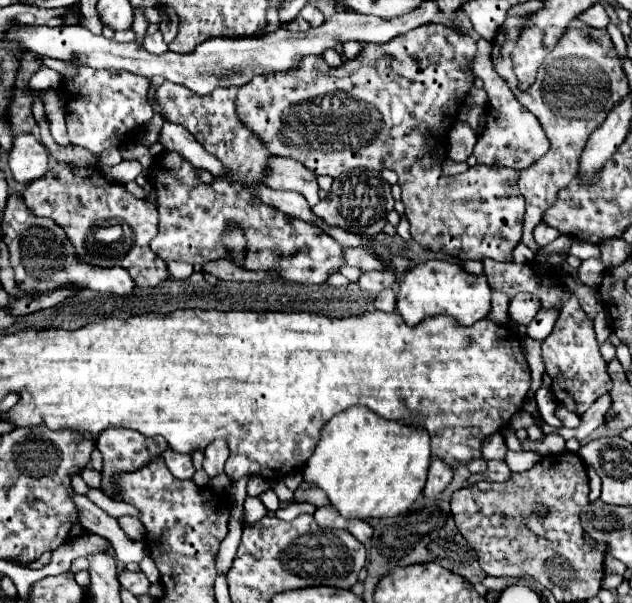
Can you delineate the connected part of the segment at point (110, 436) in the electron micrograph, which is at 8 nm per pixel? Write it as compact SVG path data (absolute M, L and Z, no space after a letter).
M110 427L97 438L97 450L103 456L103 488L109 496L115 496L115 478L119 472L139 470L153 456L163 454L168 448L162 437L148 438L143 434L127 429Z

